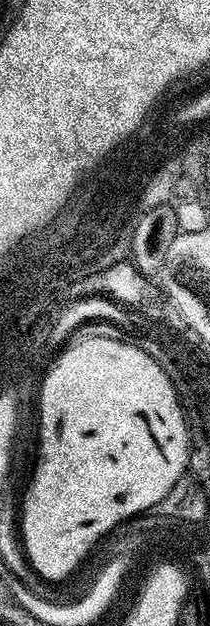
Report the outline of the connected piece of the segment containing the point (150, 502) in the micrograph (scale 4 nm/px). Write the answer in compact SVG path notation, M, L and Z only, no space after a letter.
M85 334L80 337L82 340L74 339L68 346L62 347L60 351L56 353L52 363L48 365L47 371L44 373L41 381L39 401L39 408L41 408L41 453L37 456L37 469L33 472L33 481L30 482L29 489L25 492L25 505L21 504L19 508L19 526L25 532L25 536L29 536L29 552L33 552L33 560L37 560L37 568L41 568L41 572L45 572L45 576L65 576L65 572L69 572L69 568L73 568L73 564L77 564L77 560L81 560L81 552L85 552L85 548L89 548L89 544L93 544L93 536L97 536L97 532L101 532L103 526L110 524L111 518L126 516L127 510L135 510L137 508L142 508L145 513L148 513L176 486L178 478L185 472L185 468L189 462L190 429L186 419L186 411L178 397L177 391L173 388L173 383L169 380L169 376L160 368L156 361L153 360L152 355L150 355L148 351L145 353L143 349L136 348L135 345L131 344L133 342L126 342L121 338L117 338L117 341L113 344L112 338L105 335L106 334Z

